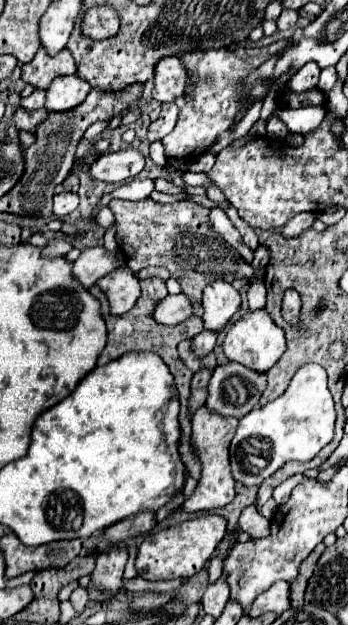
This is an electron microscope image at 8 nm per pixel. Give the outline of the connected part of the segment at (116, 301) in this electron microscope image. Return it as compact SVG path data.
M128 266L116 268L112 274L104 276L98 286L106 292L110 300L110 310L116 316L126 314L140 298L140 280Z

